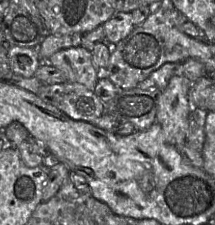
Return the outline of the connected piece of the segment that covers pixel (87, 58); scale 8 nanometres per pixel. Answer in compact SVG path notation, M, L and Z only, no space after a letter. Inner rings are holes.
M80 46L59 50L43 62L60 70L67 82L81 84L92 91L99 80L99 70L92 63L92 52Z

